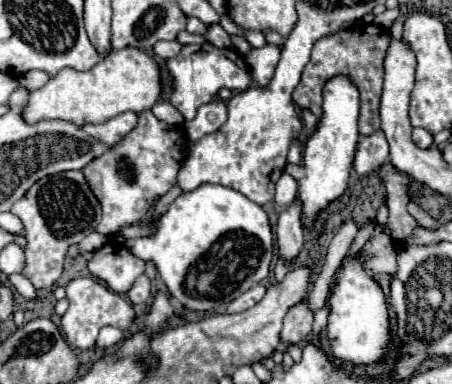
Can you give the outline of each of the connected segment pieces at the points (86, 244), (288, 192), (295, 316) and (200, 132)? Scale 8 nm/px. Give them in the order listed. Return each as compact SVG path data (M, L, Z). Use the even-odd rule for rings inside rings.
M93 232L93 234L85 236L85 238L79 242L79 250L81 250L81 252L85 252L85 250L99 250L99 248L105 244L105 240L107 240L105 236Z
M281 174L281 178L275 184L275 204L281 206L281 208L291 206L295 196L297 196L297 182L295 182L295 178L289 176L289 174Z
M301 302L297 306L293 306L285 320L283 320L283 328L281 328L281 342L283 344L301 344L311 336L311 324L313 324L313 314L309 312L307 304Z
M221 99L213 100L197 110L195 120L185 122L185 132L191 142L197 142L201 136L217 132L227 120L227 107Z

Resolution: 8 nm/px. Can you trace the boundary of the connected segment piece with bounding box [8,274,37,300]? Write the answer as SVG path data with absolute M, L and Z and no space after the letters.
M12 274L8 277L8 281L10 285L15 286L15 290L23 296L23 298L27 298L27 300L35 300L37 296L35 296L35 288L29 284L29 280L27 278L23 278L21 274Z

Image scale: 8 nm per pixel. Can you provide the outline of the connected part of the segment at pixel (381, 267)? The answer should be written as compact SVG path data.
M377 226L377 232L367 240L365 250L363 250L363 264L367 270L373 274L389 274L393 276L397 272L397 260L393 252L393 242L391 234L385 226Z

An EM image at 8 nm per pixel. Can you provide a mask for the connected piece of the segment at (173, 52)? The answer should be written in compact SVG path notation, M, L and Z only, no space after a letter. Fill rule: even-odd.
M161 40L161 42L157 42L157 44L153 46L153 52L155 52L157 56L165 58L165 60L177 56L179 50L181 50L181 44L179 44L177 40L173 40L173 42L165 42L165 40Z

